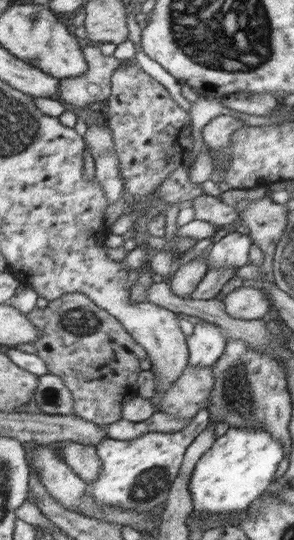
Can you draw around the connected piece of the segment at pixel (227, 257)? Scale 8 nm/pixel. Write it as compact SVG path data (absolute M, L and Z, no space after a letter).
M231 230L209 247L206 269L231 269L241 267L248 262L247 251L251 240L247 236Z

